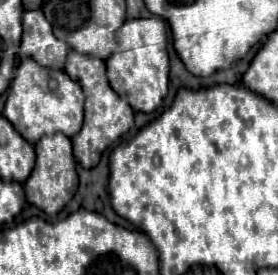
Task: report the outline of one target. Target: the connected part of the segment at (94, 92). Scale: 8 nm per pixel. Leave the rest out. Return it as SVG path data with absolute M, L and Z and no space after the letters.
M71 50L67 56L65 72L69 74L71 80L81 84L83 94L85 94L85 122L83 122L81 132L75 134L71 138L71 142L73 142L73 156L77 158L77 162L83 168L89 170L99 164L103 150L133 126L135 114L133 114L131 106L111 90L107 76L105 76L105 62L103 60Z

